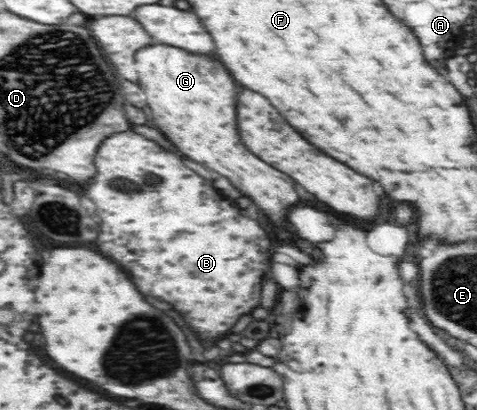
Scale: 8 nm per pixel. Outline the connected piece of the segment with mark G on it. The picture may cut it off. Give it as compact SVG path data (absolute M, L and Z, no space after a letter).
M174 45L149 46L135 53L135 64L140 66L137 68L140 86L148 96L154 126L158 126L182 154L226 176L242 196L260 204L258 208L276 228L284 228L288 224L288 210L300 204L296 182L270 164L264 164L238 140L238 124L234 124L234 96L238 96L238 86L224 64L208 58L205 53L192 53Z

